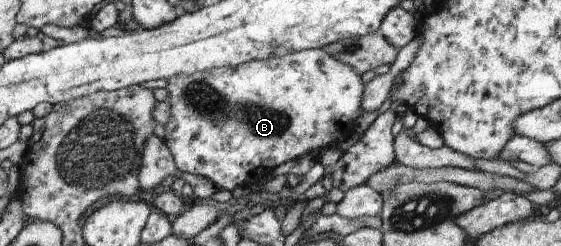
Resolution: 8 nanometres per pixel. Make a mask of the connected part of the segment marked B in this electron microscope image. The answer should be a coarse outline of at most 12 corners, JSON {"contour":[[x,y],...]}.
{"contour":[[322,48],[168,80],[178,172],[232,191],[345,142]]}

